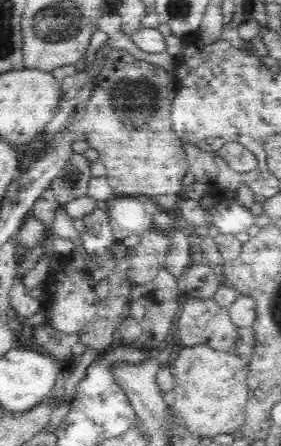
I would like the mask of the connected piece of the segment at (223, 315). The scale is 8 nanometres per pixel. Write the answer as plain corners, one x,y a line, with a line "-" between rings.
184,296
182,313
176,321
174,333
176,341
183,346
195,346
206,344
218,351
231,351
236,337
238,337
239,327
230,320
230,314
226,307
220,306
214,298
198,299
192,296

